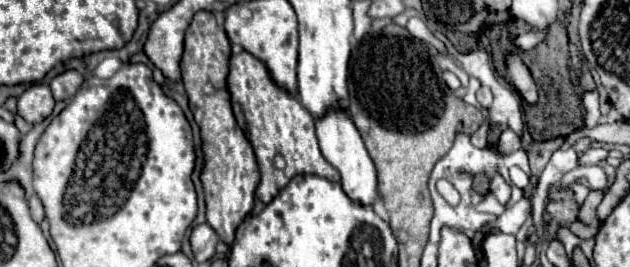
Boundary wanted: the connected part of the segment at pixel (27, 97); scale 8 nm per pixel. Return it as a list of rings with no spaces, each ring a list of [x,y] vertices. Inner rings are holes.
[[[32,84],[18,98],[18,114],[30,124],[38,124],[44,118],[48,118],[52,114],[52,108],[54,108],[54,98],[46,84]]]

